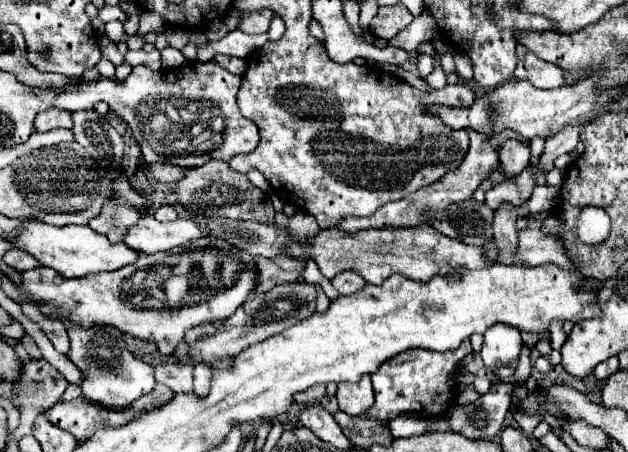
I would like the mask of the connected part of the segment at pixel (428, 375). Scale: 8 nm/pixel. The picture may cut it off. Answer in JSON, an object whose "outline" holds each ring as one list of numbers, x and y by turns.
{"outline":[[464,340,456,350,450,352,432,352,432,350,406,350,396,358,390,358,372,374,372,384,376,392,376,402,368,410,370,418,388,422,400,414,418,414,418,416,438,416,454,404,456,390,456,366,458,362,472,352,470,340]]}

